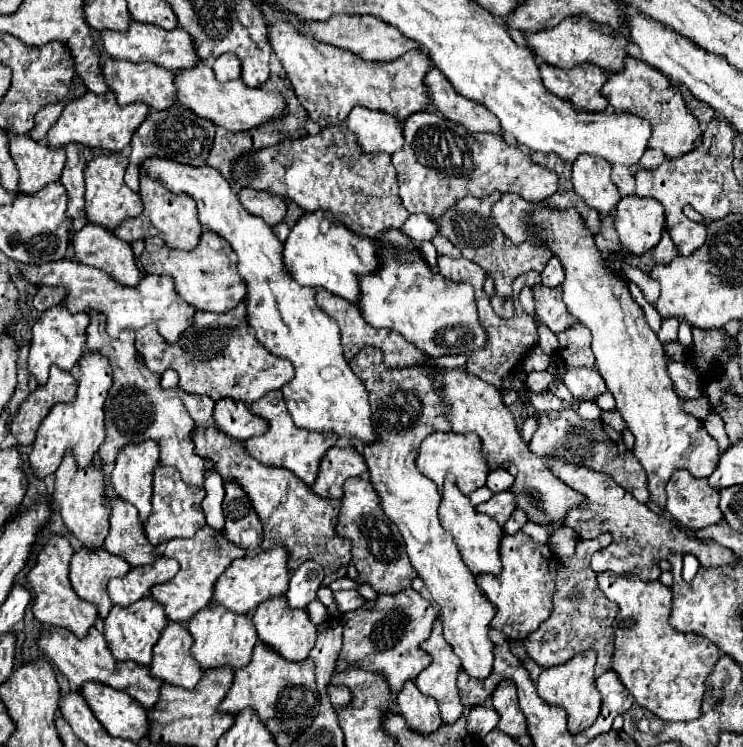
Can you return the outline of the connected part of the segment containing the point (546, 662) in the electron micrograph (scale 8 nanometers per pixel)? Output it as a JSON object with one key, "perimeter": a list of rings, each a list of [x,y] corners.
{"perimeter":[[[601,533],[595,539],[577,541],[577,551],[571,559],[557,561],[557,591],[553,595],[553,615],[541,623],[541,627],[525,639],[527,655],[543,669],[557,667],[567,663],[577,653],[593,649],[597,653],[597,677],[611,669],[611,655],[613,655],[613,621],[617,615],[617,605],[609,601],[597,587],[595,571],[591,569],[591,557],[595,551],[607,547],[611,543],[609,533]]]}

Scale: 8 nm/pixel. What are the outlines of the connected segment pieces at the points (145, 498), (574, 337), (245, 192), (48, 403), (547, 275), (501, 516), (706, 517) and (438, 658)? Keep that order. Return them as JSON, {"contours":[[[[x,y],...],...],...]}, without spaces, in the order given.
{"contours":[[[[153,441],[127,445],[119,451],[115,469],[111,473],[111,485],[117,495],[135,505],[141,525],[151,513],[151,479],[153,469],[159,463],[159,447]]],[[[581,323],[559,333],[557,339],[559,339],[557,355],[565,361],[565,365],[569,367],[581,367],[581,365],[593,367],[595,365],[595,357],[591,351],[591,333]]],[[[243,187],[239,191],[239,201],[251,215],[261,217],[271,227],[281,223],[287,211],[285,201],[279,195],[271,195],[271,193],[249,189],[249,187]]],[[[51,367],[51,375],[47,385],[33,391],[19,407],[17,415],[11,421],[11,435],[19,445],[31,445],[35,441],[35,433],[39,423],[47,417],[53,405],[57,403],[73,403],[77,397],[77,381],[71,373],[61,371],[59,367]]],[[[555,255],[549,259],[549,263],[545,265],[543,273],[543,285],[547,287],[557,287],[563,283],[563,265],[561,265],[561,259],[557,259]]],[[[503,491],[503,493],[497,493],[493,495],[489,501],[481,503],[475,507],[479,513],[485,513],[489,515],[491,519],[495,519],[499,525],[505,523],[505,519],[509,519],[509,515],[513,513],[513,495],[509,495],[509,491]]],[[[675,469],[667,483],[667,507],[673,519],[689,531],[717,525],[723,519],[719,491],[707,479],[693,477],[687,469]]],[[[437,615],[435,623],[433,623],[433,631],[429,635],[427,641],[421,643],[421,649],[431,657],[431,663],[429,667],[425,667],[417,679],[415,679],[415,685],[421,693],[433,697],[437,703],[439,703],[439,711],[441,711],[441,719],[445,723],[453,723],[457,721],[457,717],[463,713],[463,707],[461,707],[461,701],[459,701],[459,691],[457,691],[457,673],[459,673],[459,667],[461,667],[461,661],[457,659],[457,655],[453,653],[453,649],[449,647],[449,643],[445,643],[443,639],[443,629],[441,629],[441,619]]]]}

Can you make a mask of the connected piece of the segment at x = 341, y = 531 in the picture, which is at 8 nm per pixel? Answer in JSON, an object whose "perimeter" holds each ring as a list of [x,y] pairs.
{"perimeter":[[[349,477],[343,485],[343,499],[341,509],[337,517],[337,535],[351,541],[351,565],[349,565],[349,577],[361,577],[355,579],[359,583],[371,585],[377,593],[395,595],[409,587],[411,579],[417,575],[413,571],[413,565],[409,563],[409,557],[405,555],[405,543],[401,543],[401,535],[393,523],[385,517],[379,505],[379,495],[375,493],[371,481],[363,477]]]}

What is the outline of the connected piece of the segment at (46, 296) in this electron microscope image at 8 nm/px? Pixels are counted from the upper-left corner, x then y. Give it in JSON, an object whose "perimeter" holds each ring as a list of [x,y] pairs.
{"perimeter":[[[41,287],[41,289],[37,291],[35,299],[33,299],[33,307],[43,313],[43,311],[55,307],[57,303],[61,303],[59,299],[61,299],[61,291],[53,291],[53,289],[49,289],[49,287],[45,287],[45,289]]]}

